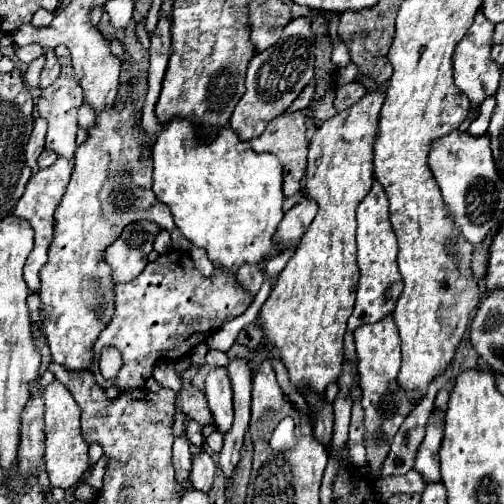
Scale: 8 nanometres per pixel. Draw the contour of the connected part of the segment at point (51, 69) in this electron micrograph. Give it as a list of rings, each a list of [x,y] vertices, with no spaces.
[[[45,48],[44,55],[48,58],[48,62],[46,62],[46,66],[42,70],[42,76],[40,76],[40,88],[50,86],[60,76],[60,68],[62,68],[60,62],[58,62],[58,58],[54,56],[54,50]]]

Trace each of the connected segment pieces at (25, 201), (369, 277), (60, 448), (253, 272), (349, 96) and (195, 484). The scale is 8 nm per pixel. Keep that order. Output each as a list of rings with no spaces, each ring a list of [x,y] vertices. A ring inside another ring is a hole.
[[[58,158],[54,166],[44,168],[30,178],[24,196],[20,198],[20,202],[14,208],[14,214],[18,218],[28,220],[32,224],[32,230],[34,230],[34,250],[30,252],[28,262],[24,266],[24,280],[26,280],[30,290],[40,288],[40,276],[38,274],[40,274],[40,268],[48,262],[48,246],[50,246],[52,236],[54,236],[54,218],[52,216],[54,216],[54,210],[64,196],[64,190],[66,190],[66,184],[68,184],[70,176],[72,176],[72,162],[66,160],[66,158]]]
[[[374,182],[368,196],[356,208],[356,218],[358,218],[356,242],[358,242],[360,284],[356,290],[356,306],[348,320],[350,332],[354,332],[362,324],[374,324],[374,322],[386,318],[388,314],[392,314],[394,304],[402,292],[402,276],[400,276],[398,264],[396,264],[398,244],[396,244],[396,236],[394,236],[394,230],[392,230],[390,218],[388,218],[388,198],[378,182]]]
[[[54,380],[44,390],[44,402],[46,402],[46,468],[48,478],[54,488],[72,488],[76,486],[84,474],[90,470],[90,458],[88,458],[88,444],[84,442],[80,434],[80,408],[74,402],[72,394],[66,390],[66,386],[58,380]]]
[[[244,264],[240,266],[240,270],[236,272],[236,278],[240,282],[240,286],[252,294],[258,294],[260,286],[262,286],[262,280],[264,280],[264,272],[260,266],[250,266],[250,264]]]
[[[350,82],[350,84],[338,86],[336,88],[336,96],[334,96],[334,108],[338,112],[346,110],[354,102],[358,102],[364,96],[364,92],[366,92],[366,88],[362,84],[358,84],[358,82]]]
[[[202,444],[200,454],[196,454],[192,460],[192,474],[190,474],[192,488],[208,492],[214,482],[214,472],[216,472],[216,464],[214,464],[212,456],[204,450],[204,444]]]

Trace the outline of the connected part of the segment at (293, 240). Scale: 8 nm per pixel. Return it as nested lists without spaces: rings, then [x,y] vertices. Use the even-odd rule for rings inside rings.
[[[306,196],[302,198],[300,204],[296,204],[292,210],[288,210],[282,218],[282,222],[278,224],[278,230],[276,230],[276,238],[274,242],[278,246],[282,246],[280,252],[284,252],[286,248],[292,248],[292,246],[298,246],[304,232],[308,230],[308,226],[312,224],[314,216],[316,216],[316,202],[308,200]]]

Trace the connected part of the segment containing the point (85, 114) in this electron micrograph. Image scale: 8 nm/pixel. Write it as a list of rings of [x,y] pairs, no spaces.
[[[82,102],[80,110],[78,110],[78,122],[80,122],[80,126],[82,126],[84,130],[88,130],[90,126],[94,126],[94,118],[96,118],[94,110],[92,110],[90,106],[86,106],[86,102]]]

